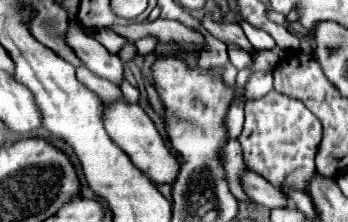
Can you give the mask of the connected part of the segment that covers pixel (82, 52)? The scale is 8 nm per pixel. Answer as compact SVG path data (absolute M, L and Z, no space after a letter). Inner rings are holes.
M68 27L66 43L74 49L74 53L84 61L84 65L98 77L120 85L124 81L124 63L118 55L112 55L104 45L100 45L92 35L82 31L82 27Z

